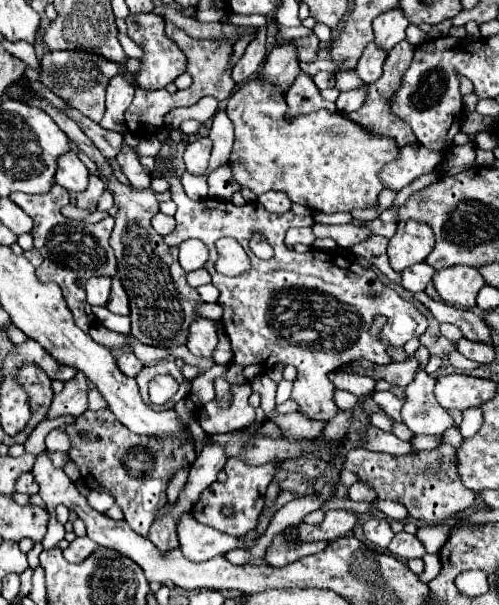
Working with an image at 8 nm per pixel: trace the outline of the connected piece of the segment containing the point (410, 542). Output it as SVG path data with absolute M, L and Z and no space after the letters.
M401 531L393 537L393 541L389 543L389 551L391 551L391 555L395 555L399 559L423 557L427 553L425 547L419 543L419 539L415 535L409 535L405 531Z

